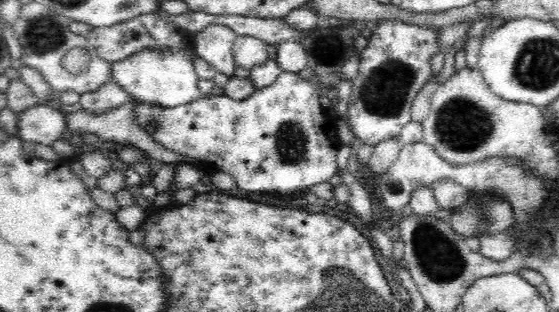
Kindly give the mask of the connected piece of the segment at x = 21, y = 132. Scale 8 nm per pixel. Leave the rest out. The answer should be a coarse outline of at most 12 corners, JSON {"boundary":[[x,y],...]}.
{"boundary":[[35,105],[18,113],[18,137],[51,146],[66,114]]}

